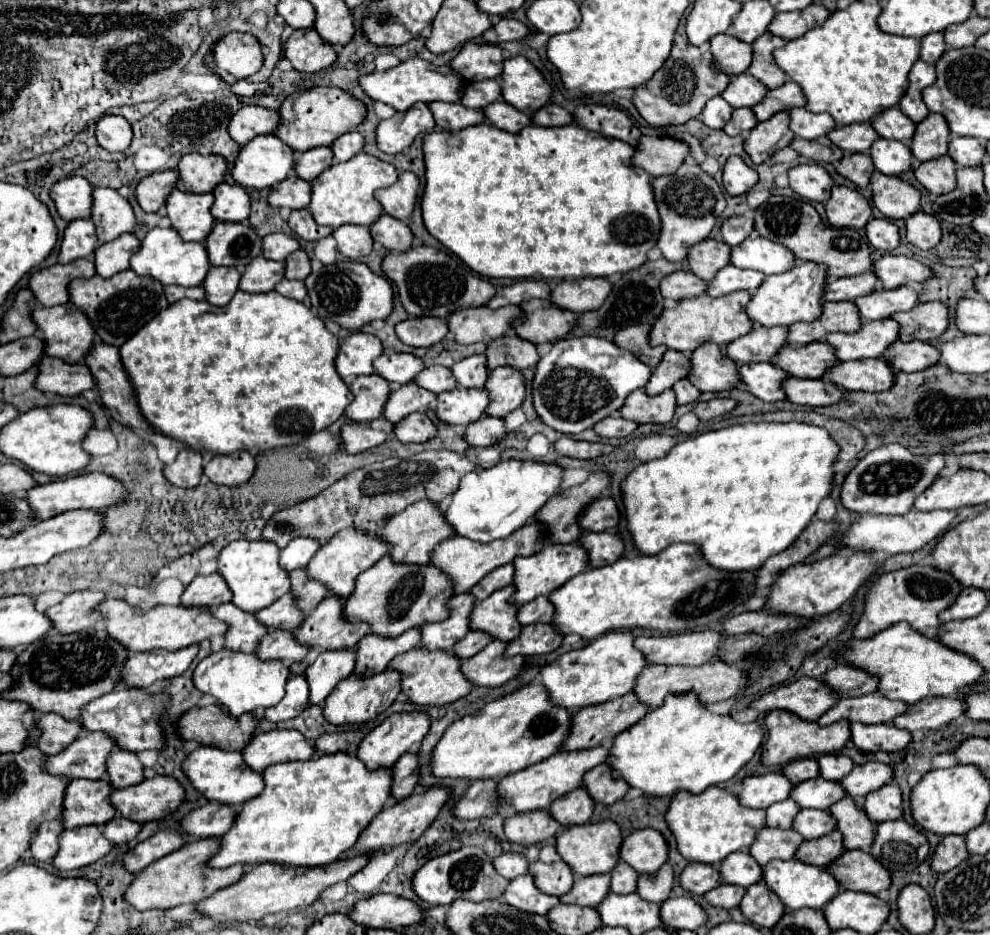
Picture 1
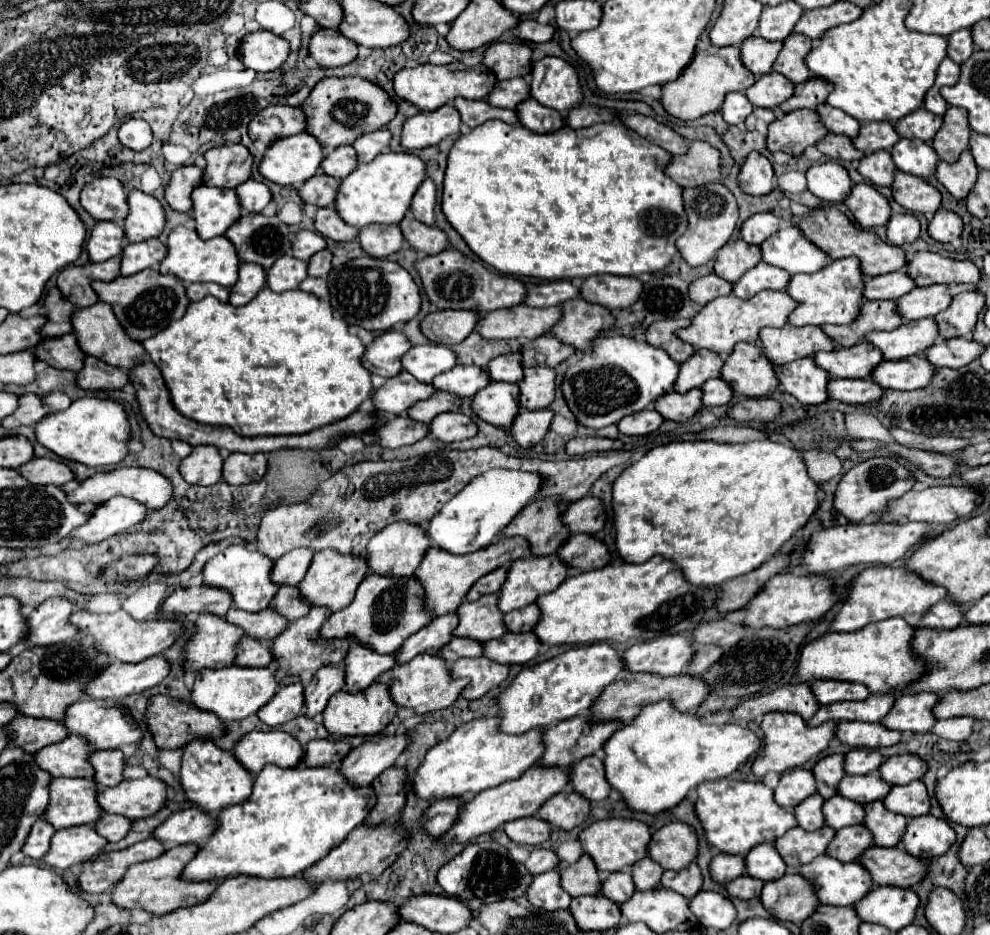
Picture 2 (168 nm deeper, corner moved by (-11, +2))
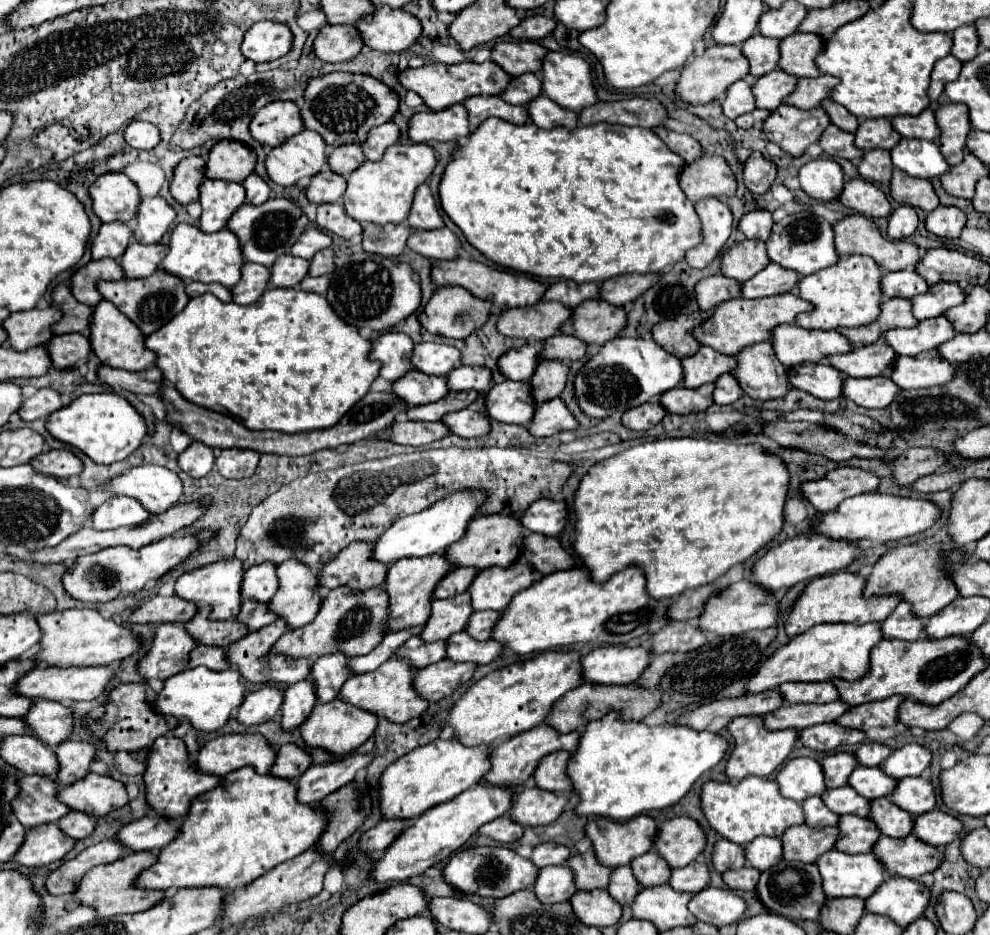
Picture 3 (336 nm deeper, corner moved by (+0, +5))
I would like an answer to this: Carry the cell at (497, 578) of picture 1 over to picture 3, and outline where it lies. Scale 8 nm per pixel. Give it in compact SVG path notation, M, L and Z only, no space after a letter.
M472 567L452 569L434 587L432 597L434 599L446 599L446 597L454 597L456 593L464 593L468 589L468 585L472 583L472 577L476 577L476 569L472 569Z

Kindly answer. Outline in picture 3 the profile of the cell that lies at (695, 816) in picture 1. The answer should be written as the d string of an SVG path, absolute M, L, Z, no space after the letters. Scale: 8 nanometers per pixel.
M748 775L740 781L728 781L728 783L714 783L714 781L704 783L702 809L706 813L710 827L718 835L740 845L750 843L758 835L782 837L788 827L804 823L802 805L782 797L778 783L774 779L768 779L768 777L762 779L756 775Z

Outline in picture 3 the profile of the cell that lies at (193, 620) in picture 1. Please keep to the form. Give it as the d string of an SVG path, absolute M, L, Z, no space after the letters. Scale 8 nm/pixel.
M66 609L36 615L40 625L40 651L34 663L46 663L48 667L92 667L92 665L116 665L122 659L138 651L138 639L124 625L116 625L112 619L104 619L96 609Z

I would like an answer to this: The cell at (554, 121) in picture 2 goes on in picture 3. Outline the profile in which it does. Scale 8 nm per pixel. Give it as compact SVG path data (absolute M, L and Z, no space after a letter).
M546 95L536 97L528 105L528 113L530 113L530 119L536 125L540 125L540 129L556 129L556 127L576 129L578 127L578 113L552 103Z

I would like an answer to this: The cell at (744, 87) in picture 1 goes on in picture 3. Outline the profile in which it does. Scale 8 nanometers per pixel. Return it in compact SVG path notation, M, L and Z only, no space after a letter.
M780 69L756 79L754 83L756 107L768 109L768 111L778 109L784 103L784 99L796 89L796 83L798 83L798 77L788 75Z

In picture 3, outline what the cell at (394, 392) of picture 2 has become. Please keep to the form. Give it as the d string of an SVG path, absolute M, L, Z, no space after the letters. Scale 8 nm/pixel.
M410 371L394 383L392 391L408 405L426 405L446 397L450 389L446 385L446 377L428 377L426 373Z

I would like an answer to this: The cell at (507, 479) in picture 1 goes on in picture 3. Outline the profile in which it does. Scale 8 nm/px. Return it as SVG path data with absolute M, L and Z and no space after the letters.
M458 491L458 493L452 493L450 497L438 501L436 505L424 509L422 513L414 513L414 515L394 521L392 527L386 529L374 541L372 559L380 561L384 565L392 565L404 557L424 557L424 555L432 555L432 553L442 555L448 545L452 545L464 537L466 527L472 521L472 515L480 507L482 501L484 501L484 493L480 493L480 491Z

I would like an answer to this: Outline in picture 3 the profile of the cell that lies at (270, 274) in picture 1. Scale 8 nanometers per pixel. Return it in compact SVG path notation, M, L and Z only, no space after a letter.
M294 255L278 257L270 269L272 271L270 285L272 287L296 287L308 275L308 265L310 261L302 257L294 257Z

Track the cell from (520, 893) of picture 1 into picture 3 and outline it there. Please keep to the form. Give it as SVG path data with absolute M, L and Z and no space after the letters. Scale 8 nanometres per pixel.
M566 865L540 869L540 875L532 889L542 903L562 903L578 891L574 883L574 873L572 869L566 869Z

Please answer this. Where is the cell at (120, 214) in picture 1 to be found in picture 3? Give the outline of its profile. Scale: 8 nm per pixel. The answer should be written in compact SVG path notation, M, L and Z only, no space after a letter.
M142 197L136 223L134 237L138 243L158 243L172 221L176 219L176 211L164 201L164 197Z

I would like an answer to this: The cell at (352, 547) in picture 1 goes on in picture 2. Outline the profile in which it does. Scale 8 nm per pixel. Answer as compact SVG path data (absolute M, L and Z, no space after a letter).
M321 550L315 552L305 578L299 582L299 590L303 600L309 602L311 606L327 606L331 612L337 612L351 602L357 584L361 584L365 576L367 576L367 560L363 560L363 556L341 554L335 550Z

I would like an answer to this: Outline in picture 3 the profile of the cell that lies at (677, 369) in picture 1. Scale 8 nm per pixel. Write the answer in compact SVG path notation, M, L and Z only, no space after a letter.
M702 347L696 355L682 359L684 365L684 385L700 387L704 383L714 383L720 375L736 369L736 357L722 355L712 347Z

